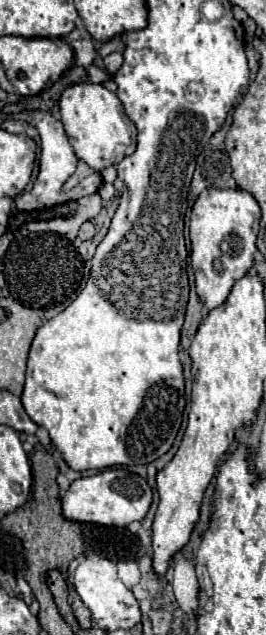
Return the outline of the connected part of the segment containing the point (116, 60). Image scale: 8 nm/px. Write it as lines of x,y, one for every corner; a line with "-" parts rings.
112,52
112,54
108,54
108,56
104,58
104,66
106,66
106,70
108,70
110,74
114,74
114,72
122,66
122,62
124,62
124,58
122,58
122,54
118,54
118,52

